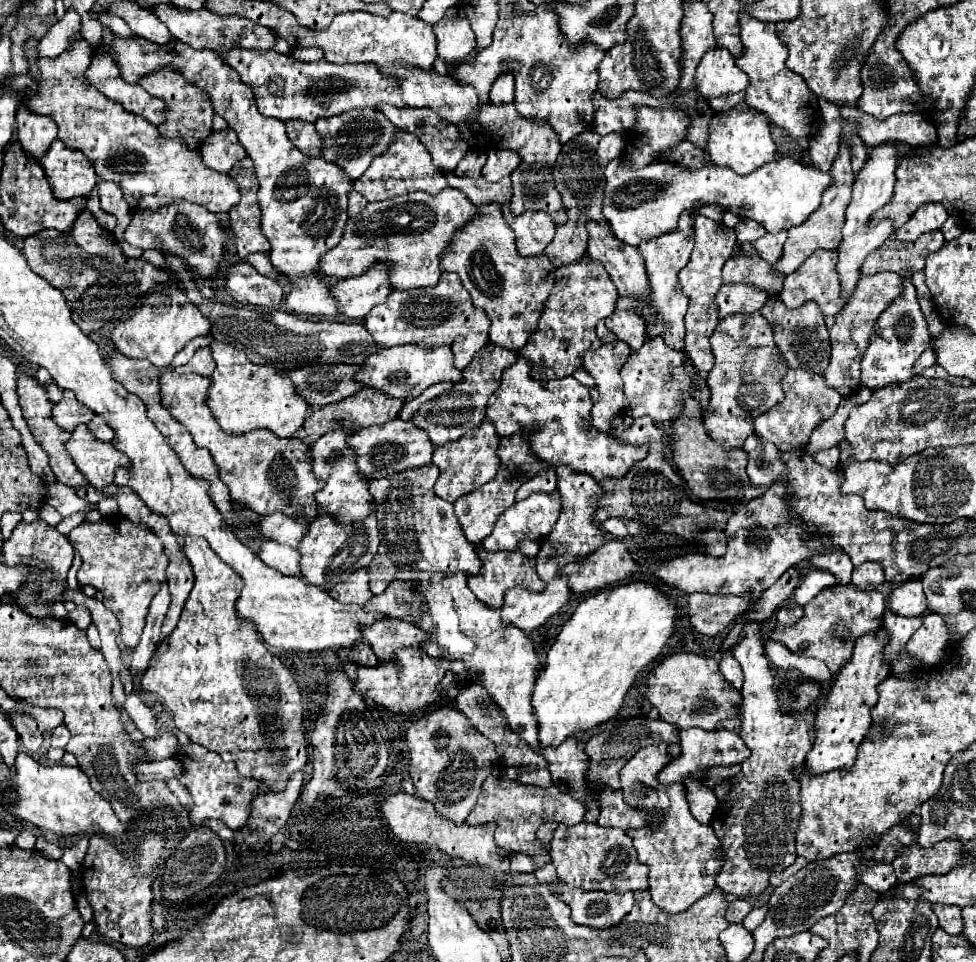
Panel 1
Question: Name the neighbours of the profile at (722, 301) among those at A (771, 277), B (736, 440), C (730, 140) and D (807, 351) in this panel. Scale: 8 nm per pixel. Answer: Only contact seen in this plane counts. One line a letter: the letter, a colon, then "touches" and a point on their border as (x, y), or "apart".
A: touches (752, 284)
B: touches (738, 313)
C: apart
D: touches (766, 303)

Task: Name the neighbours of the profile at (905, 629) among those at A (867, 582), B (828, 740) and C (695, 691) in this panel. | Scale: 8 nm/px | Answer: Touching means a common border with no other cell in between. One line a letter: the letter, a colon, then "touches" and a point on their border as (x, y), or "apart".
A: apart
B: touches (886, 644)
C: apart

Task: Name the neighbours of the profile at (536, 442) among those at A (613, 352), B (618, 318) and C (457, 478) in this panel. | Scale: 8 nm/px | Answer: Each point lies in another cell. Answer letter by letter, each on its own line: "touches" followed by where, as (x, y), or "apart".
A: touches (595, 426)
B: apart
C: touches (494, 426)

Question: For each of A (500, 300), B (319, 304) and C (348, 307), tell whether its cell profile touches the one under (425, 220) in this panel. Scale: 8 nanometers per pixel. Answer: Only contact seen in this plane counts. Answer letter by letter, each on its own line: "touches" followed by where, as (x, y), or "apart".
A: touches (452, 237)
B: touches (329, 250)
C: touches (366, 272)

